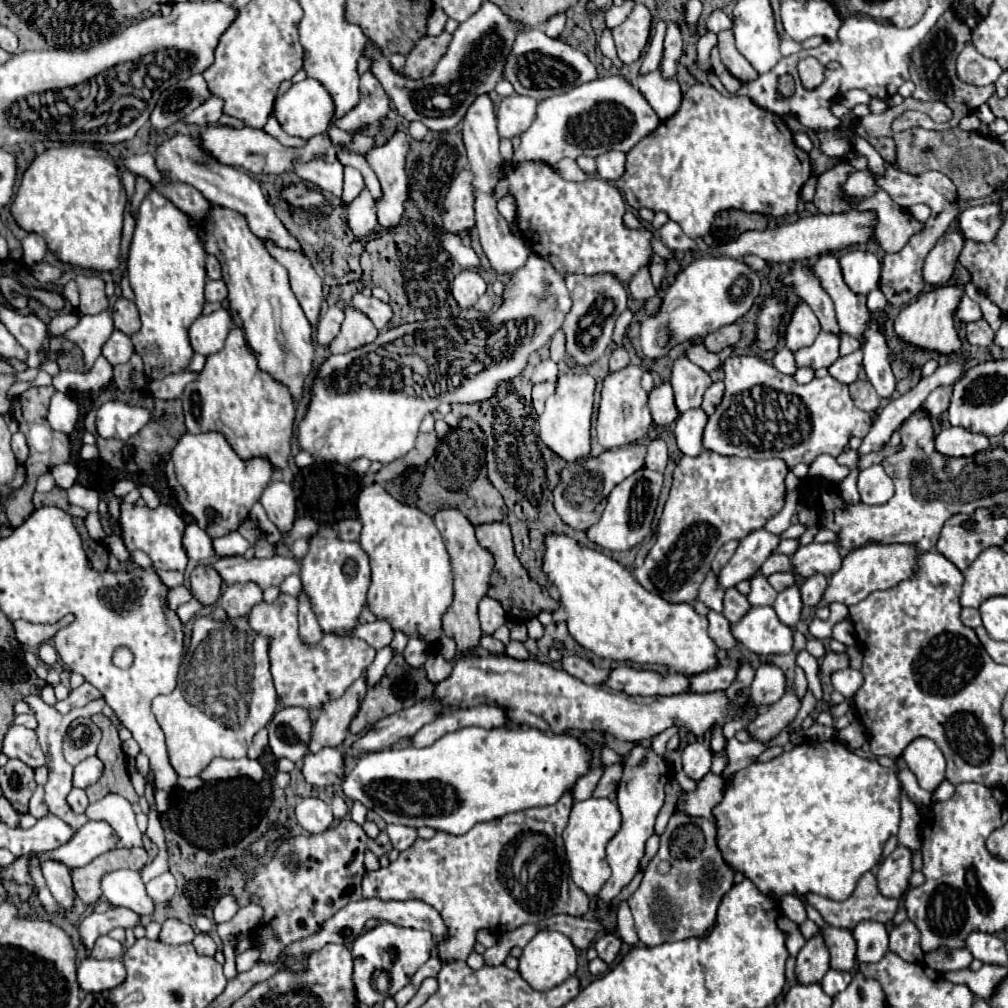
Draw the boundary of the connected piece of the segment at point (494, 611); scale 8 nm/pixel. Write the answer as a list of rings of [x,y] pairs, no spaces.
[[[485,595],[479,603],[479,619],[481,619],[481,629],[487,635],[491,635],[497,627],[501,627],[507,621],[501,603],[489,595]]]

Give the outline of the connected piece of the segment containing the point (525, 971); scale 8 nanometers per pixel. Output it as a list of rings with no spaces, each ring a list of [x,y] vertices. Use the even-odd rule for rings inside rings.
[[[549,929],[539,931],[527,943],[527,947],[523,949],[523,955],[519,957],[519,973],[521,973],[521,977],[537,991],[547,991],[547,989],[553,989],[553,987],[561,985],[575,971],[577,971],[577,951],[575,951],[573,943],[565,935],[561,935],[557,931],[549,931]]]

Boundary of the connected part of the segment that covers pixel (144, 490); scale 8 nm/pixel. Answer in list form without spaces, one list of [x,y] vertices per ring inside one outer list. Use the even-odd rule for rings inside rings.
[[[139,485],[137,489],[139,489],[141,497],[145,499],[145,503],[147,503],[149,507],[157,507],[157,503],[159,503],[159,497],[157,497],[157,493],[153,491],[153,487],[149,487],[149,485]]]

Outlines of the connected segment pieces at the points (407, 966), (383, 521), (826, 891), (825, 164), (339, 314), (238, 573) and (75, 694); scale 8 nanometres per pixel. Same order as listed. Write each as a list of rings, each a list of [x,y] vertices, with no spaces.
[[[379,923],[375,929],[357,937],[353,945],[353,963],[355,963],[355,991],[361,1003],[375,1005],[393,997],[399,989],[403,989],[413,973],[429,959],[433,949],[433,935],[425,929],[405,929],[393,923]]]
[[[379,483],[365,485],[357,495],[357,513],[363,523],[359,545],[371,559],[371,587],[367,595],[369,609],[377,619],[389,619],[393,629],[411,635],[423,635],[427,641],[437,643],[441,637],[441,617],[453,601],[453,577],[449,565],[449,553],[441,539],[439,529],[431,515],[413,505],[405,505],[393,499]]]
[[[833,739],[833,741],[805,741],[805,743],[797,745],[793,751],[787,751],[767,763],[753,761],[751,765],[747,765],[745,769],[737,771],[733,775],[733,779],[725,787],[725,795],[723,795],[721,803],[715,805],[715,809],[713,809],[713,817],[717,823],[717,847],[723,853],[723,859],[731,865],[731,869],[739,871],[739,873],[743,873],[743,877],[751,879],[763,895],[775,895],[779,899],[783,895],[817,893],[817,895],[825,895],[835,901],[845,901],[853,893],[859,877],[879,863],[881,853],[883,853],[883,845],[887,843],[887,839],[899,831],[899,821],[901,821],[899,797],[901,797],[899,781],[897,781],[897,775],[893,769],[885,769],[877,761],[857,757],[851,749],[847,749],[837,739]]]
[[[807,129],[805,133],[807,133],[807,135],[813,139],[813,143],[815,143],[815,149],[809,153],[813,175],[821,175],[823,171],[827,171],[827,169],[835,167],[837,163],[841,163],[839,157],[829,157],[829,155],[825,155],[825,153],[821,151],[821,147],[819,147],[819,139],[817,139],[817,135],[815,135],[811,129]]]
[[[339,305],[329,307],[319,317],[319,323],[317,323],[317,341],[321,345],[329,345],[335,339],[337,331],[341,329],[341,323],[343,323],[343,309]]]
[[[273,555],[269,559],[243,559],[243,557],[221,557],[213,563],[221,579],[229,585],[235,581],[255,581],[261,589],[279,587],[285,577],[299,575],[301,563],[293,557]]]
[[[85,681],[81,687],[73,689],[65,701],[57,701],[57,703],[55,703],[55,709],[57,709],[59,713],[67,713],[67,711],[71,711],[73,707],[83,707],[83,705],[87,705],[89,701],[95,701],[95,699],[101,699],[101,693],[99,693],[91,683]]]

